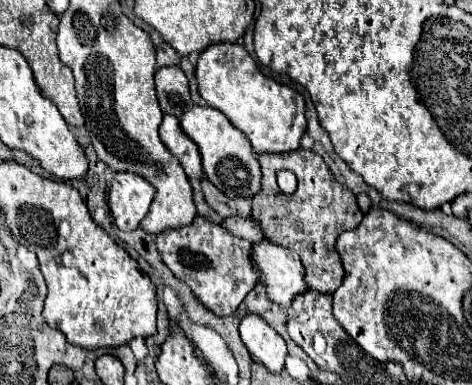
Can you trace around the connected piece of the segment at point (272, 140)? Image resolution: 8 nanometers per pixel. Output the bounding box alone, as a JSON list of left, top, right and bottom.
[195,45,307,153]

